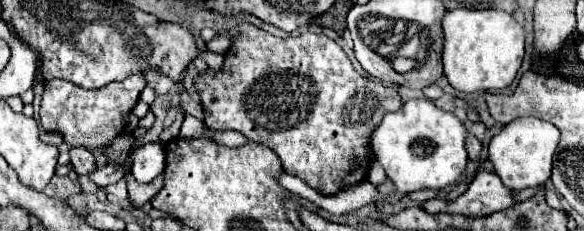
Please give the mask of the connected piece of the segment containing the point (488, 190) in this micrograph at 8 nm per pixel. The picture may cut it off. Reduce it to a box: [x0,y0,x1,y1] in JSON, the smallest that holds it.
[424,135,516,215]

